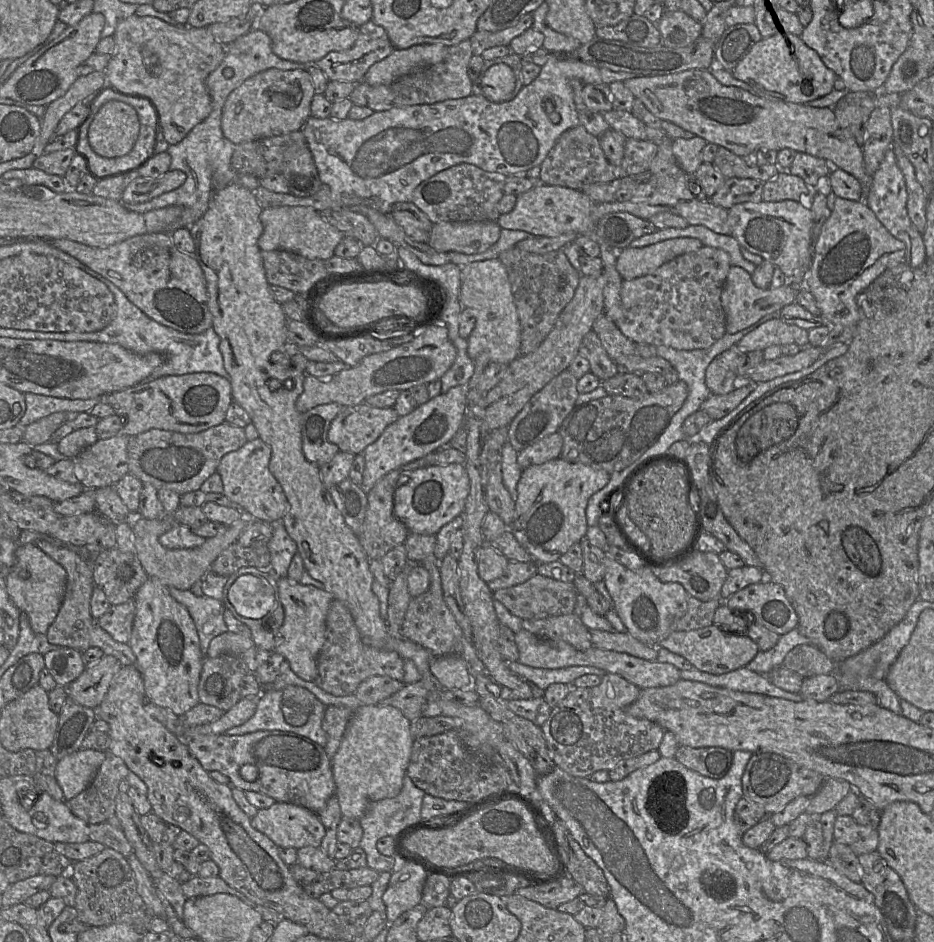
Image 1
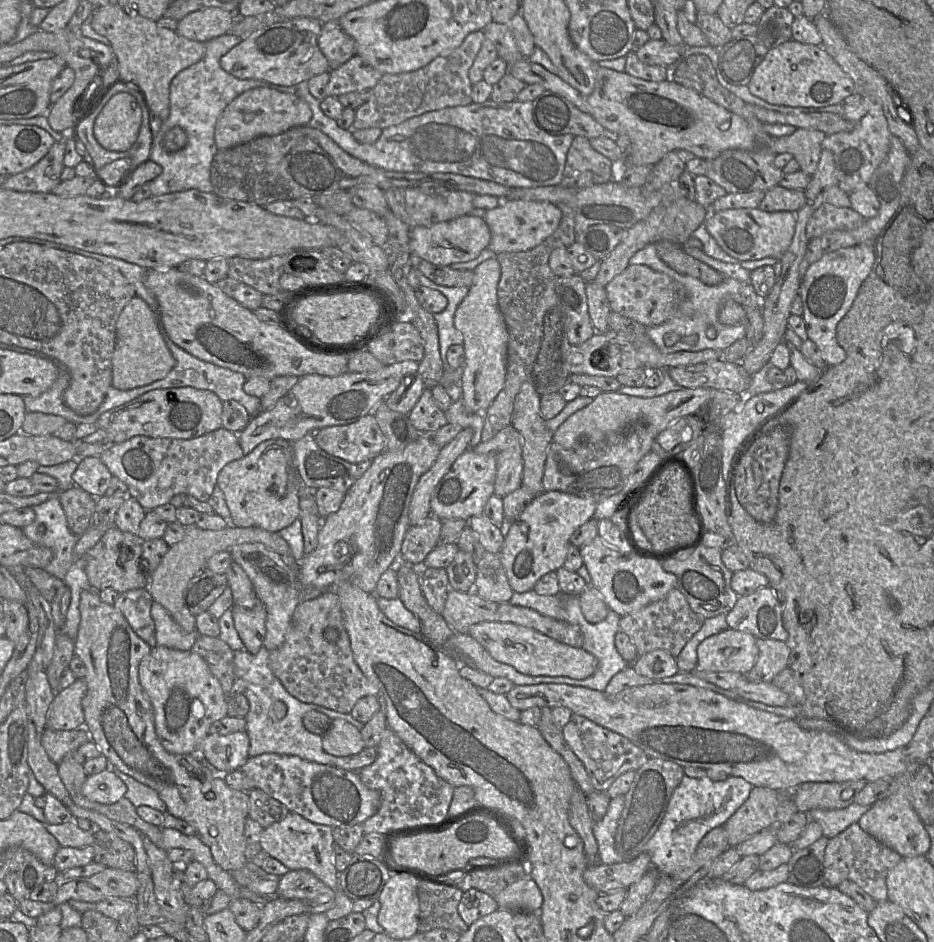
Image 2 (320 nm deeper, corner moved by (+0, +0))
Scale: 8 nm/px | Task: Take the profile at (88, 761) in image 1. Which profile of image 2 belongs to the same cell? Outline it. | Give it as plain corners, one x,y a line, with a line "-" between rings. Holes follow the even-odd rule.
111,767
87,776
82,787
83,795
90,801
108,805
119,801
126,791
127,786

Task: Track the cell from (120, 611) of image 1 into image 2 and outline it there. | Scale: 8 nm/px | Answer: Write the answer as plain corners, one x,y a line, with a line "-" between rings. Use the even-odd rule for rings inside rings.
142,588
120,593
113,606
124,615
134,632
153,648
156,646
156,637
151,616
152,603
148,588

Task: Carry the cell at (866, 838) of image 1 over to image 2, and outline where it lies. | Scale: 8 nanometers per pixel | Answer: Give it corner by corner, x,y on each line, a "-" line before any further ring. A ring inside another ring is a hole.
853,823
829,839
824,856
823,885
836,888
842,881
851,880
876,902
884,902
888,900
887,875
902,859
898,852
866,833
859,823

